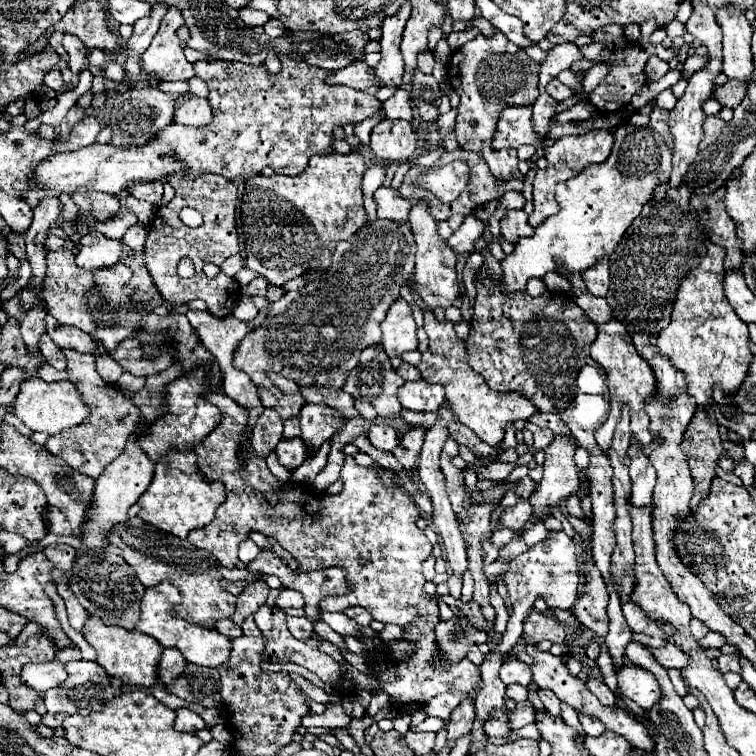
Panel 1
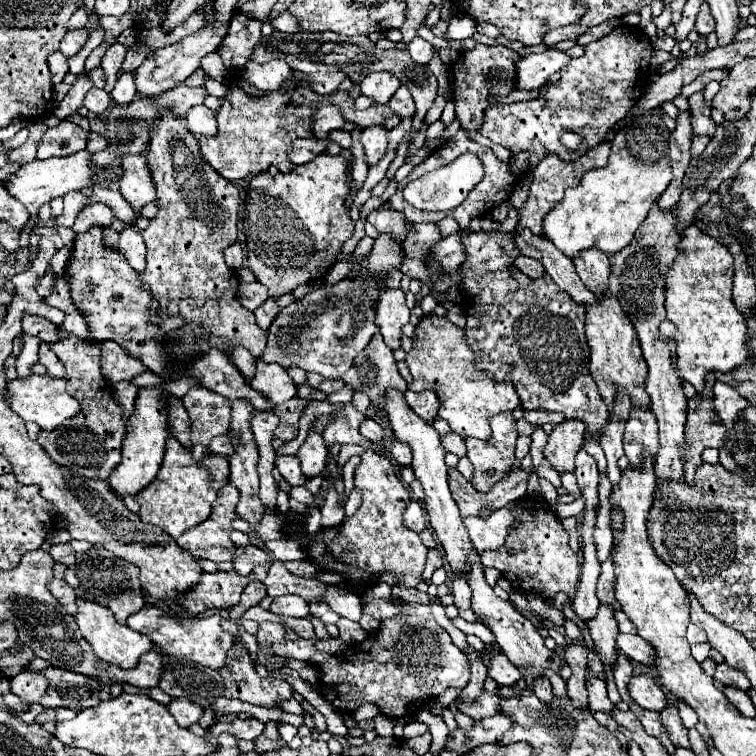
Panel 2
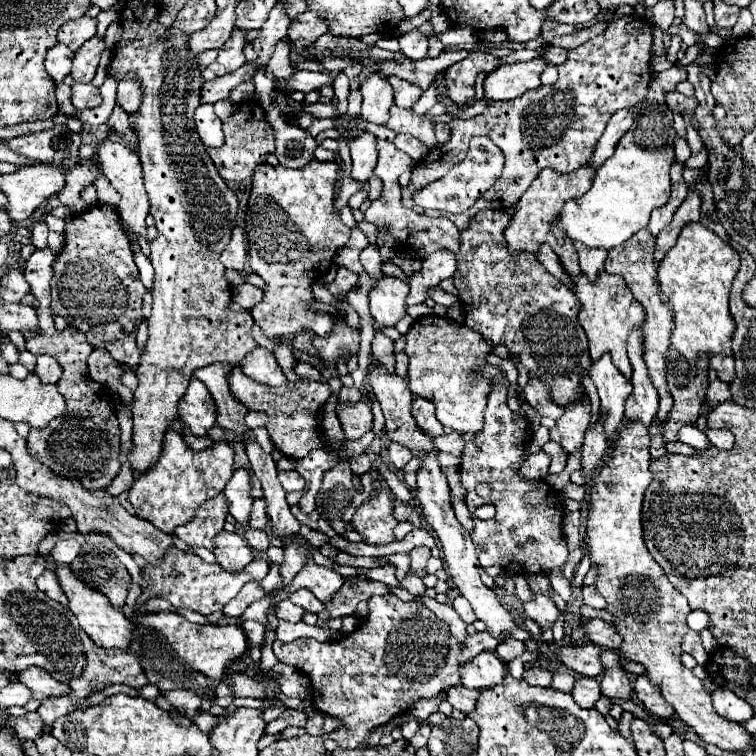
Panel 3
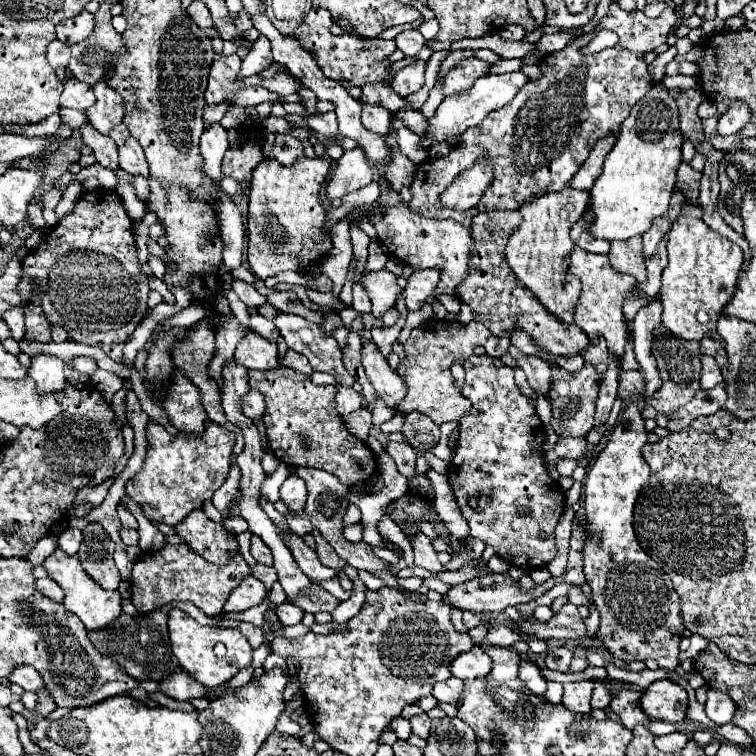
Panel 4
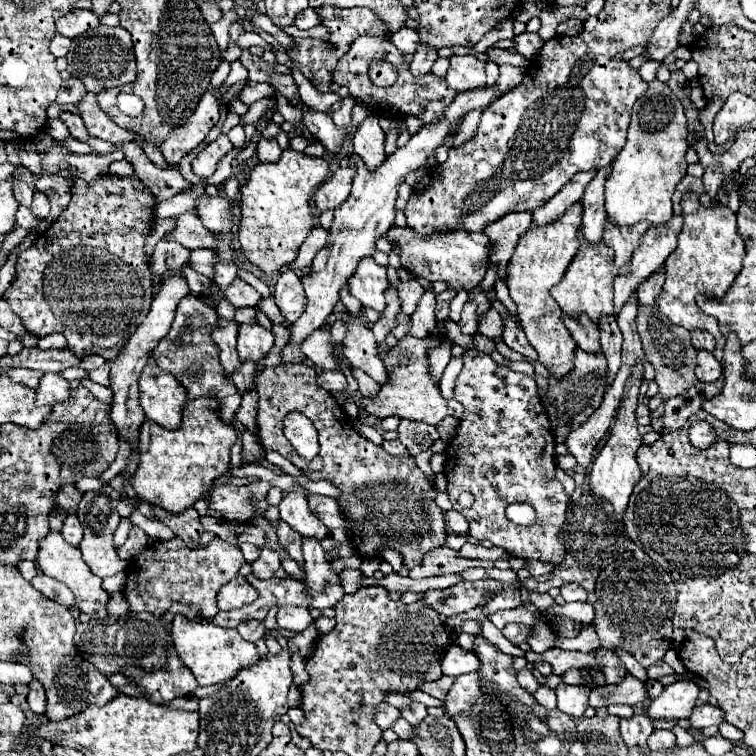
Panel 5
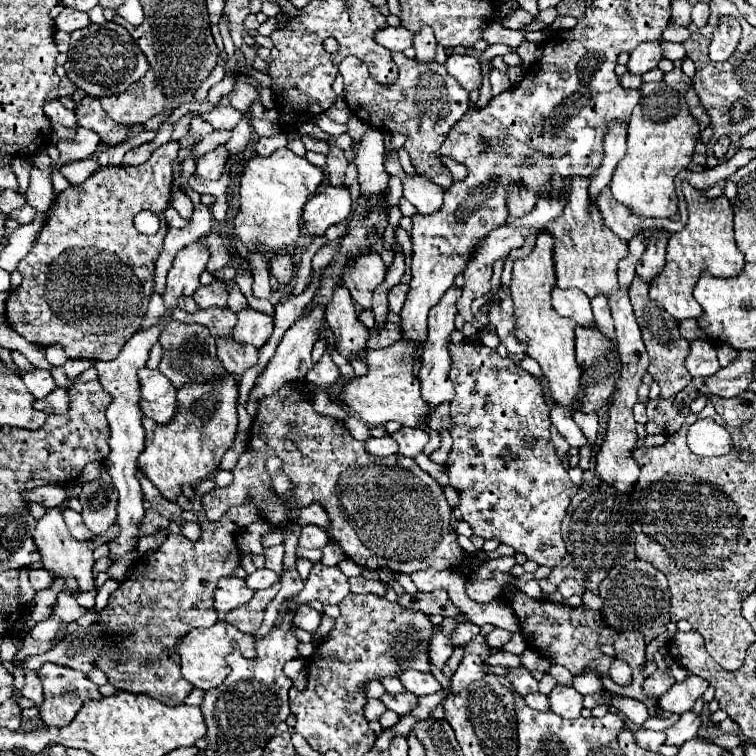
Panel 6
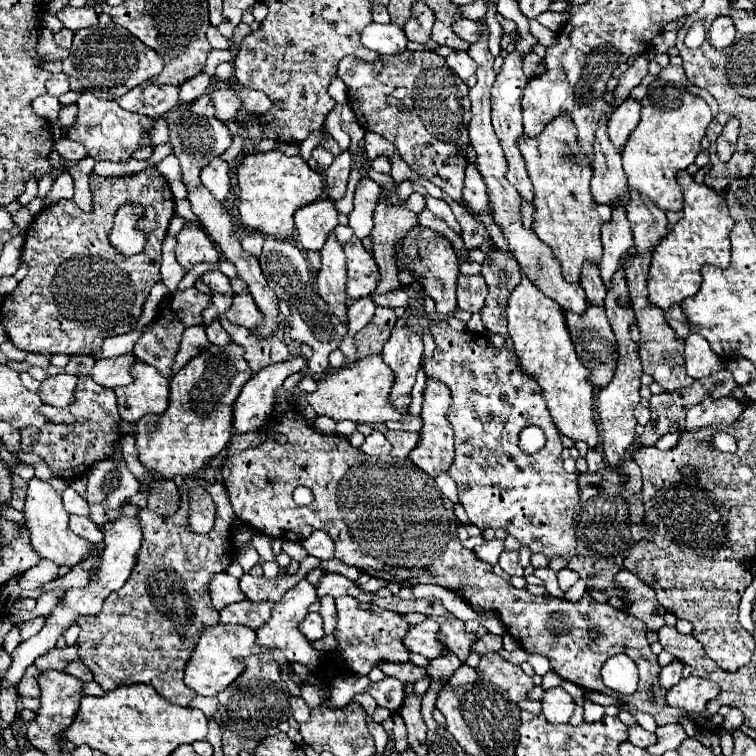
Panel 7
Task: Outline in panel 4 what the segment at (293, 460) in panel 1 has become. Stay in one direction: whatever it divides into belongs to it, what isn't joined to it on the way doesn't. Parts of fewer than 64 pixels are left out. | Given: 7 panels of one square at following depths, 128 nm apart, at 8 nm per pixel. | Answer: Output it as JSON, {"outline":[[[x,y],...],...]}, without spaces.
{"outline":[[[296,474],[288,476],[280,488],[280,500],[284,500],[290,506],[290,510],[302,508],[306,502],[306,482]]]}

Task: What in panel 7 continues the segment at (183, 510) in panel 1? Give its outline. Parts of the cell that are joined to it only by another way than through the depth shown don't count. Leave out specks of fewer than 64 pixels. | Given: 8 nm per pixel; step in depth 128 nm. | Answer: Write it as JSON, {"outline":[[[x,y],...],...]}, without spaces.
{"outline":[[[232,344],[232,352],[220,352],[212,346],[202,356],[196,356],[184,370],[180,370],[170,380],[170,406],[164,416],[142,416],[136,422],[136,448],[138,458],[146,470],[158,480],[172,480],[174,476],[196,476],[204,470],[212,458],[216,458],[232,438],[232,410],[242,386],[250,380],[252,372],[244,360],[244,350],[238,344]]]}

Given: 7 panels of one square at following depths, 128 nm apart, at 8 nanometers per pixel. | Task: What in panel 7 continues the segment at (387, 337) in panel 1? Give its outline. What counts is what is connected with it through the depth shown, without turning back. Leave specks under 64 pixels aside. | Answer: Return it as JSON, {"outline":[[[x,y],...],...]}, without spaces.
{"outline":[[[352,236],[344,244],[346,252],[346,268],[348,268],[348,282],[346,282],[346,294],[352,300],[370,296],[376,290],[380,270],[376,266],[374,256],[362,246],[362,240]]]}

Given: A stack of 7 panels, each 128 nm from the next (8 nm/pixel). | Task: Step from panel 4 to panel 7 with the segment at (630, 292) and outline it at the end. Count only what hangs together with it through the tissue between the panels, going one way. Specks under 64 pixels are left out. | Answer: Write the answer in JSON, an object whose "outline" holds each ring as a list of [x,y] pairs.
{"outline":[[[558,116],[540,136],[536,136],[536,138],[522,136],[518,148],[526,160],[528,176],[532,180],[534,192],[536,192],[536,196],[534,196],[536,216],[534,216],[532,230],[536,232],[536,236],[542,242],[546,242],[552,248],[554,258],[560,262],[564,280],[572,282],[572,284],[580,284],[584,262],[598,266],[602,260],[604,248],[602,248],[602,240],[600,240],[600,230],[602,230],[602,224],[612,220],[612,210],[604,208],[592,200],[592,194],[590,194],[592,170],[588,168],[588,164],[584,164],[584,160],[580,160],[580,148],[576,144],[576,128],[574,128],[572,120],[568,120],[568,116]]]}

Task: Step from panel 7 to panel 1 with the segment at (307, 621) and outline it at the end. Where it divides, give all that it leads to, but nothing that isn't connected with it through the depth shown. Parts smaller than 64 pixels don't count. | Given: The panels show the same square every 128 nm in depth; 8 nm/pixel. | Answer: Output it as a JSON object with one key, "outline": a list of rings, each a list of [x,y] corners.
{"outline":[[[284,588],[280,590],[280,596],[276,598],[276,606],[278,608],[302,608],[304,606],[304,598],[300,592]]]}

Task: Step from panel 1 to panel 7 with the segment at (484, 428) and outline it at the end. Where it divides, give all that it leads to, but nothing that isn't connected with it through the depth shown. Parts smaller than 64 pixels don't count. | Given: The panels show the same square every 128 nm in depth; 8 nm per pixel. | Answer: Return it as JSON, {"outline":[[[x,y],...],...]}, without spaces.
{"outline":[[[382,354],[366,356],[360,362],[348,364],[346,368],[340,368],[338,372],[332,372],[320,378],[318,390],[312,394],[304,394],[298,388],[300,380],[302,376],[290,376],[284,380],[284,388],[292,392],[294,398],[304,398],[318,412],[318,416],[330,416],[332,420],[352,420],[356,424],[360,422],[378,424],[378,422],[388,422],[388,420],[402,420],[404,416],[390,400],[390,390],[396,382],[396,374],[392,372],[388,364],[384,364]]]}

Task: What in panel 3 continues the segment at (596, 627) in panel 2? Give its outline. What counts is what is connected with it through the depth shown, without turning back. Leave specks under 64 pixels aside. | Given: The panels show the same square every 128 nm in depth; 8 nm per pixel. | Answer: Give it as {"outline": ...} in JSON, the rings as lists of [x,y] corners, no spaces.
{"outline":[[[602,650],[600,662],[604,666],[604,674],[600,680],[602,694],[628,700],[632,696],[632,686],[630,686],[628,674],[620,662],[620,654],[614,650]]]}

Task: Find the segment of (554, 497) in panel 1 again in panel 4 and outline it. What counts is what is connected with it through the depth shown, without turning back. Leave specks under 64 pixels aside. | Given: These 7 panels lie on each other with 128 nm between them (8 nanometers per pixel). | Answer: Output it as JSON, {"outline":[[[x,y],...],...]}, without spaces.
{"outline":[[[584,364],[580,372],[566,372],[556,370],[552,374],[552,428],[562,438],[584,438],[592,430],[594,410],[596,410],[596,396],[598,396],[598,374],[590,364]]]}

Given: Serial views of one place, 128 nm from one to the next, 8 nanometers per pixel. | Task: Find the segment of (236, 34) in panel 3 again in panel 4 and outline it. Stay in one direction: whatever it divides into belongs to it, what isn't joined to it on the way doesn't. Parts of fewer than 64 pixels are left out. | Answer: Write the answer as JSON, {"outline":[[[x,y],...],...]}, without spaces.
{"outline":[[[220,56],[212,62],[208,74],[208,88],[206,88],[206,104],[230,100],[240,106],[258,106],[262,102],[280,104],[282,98],[278,94],[257,86],[246,87],[242,82],[236,82],[240,70],[240,56]]]}

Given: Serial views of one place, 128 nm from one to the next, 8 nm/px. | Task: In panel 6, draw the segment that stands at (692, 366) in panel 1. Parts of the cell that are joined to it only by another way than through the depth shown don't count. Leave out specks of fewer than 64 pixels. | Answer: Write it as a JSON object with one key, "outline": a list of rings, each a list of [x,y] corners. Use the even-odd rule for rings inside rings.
{"outline":[[[682,184],[682,192],[688,204],[688,222],[680,232],[674,232],[668,238],[666,248],[666,266],[660,276],[650,284],[652,300],[660,302],[664,310],[680,320],[700,318],[704,312],[700,304],[694,300],[692,290],[702,272],[708,272],[716,278],[732,278],[738,276],[744,268],[744,254],[738,252],[734,242],[734,226],[732,226],[732,204],[728,198],[704,198],[700,190],[692,188],[690,184]],[[721,343],[716,347],[717,357],[720,367],[726,367],[732,360],[738,356],[738,352],[731,346]]]}

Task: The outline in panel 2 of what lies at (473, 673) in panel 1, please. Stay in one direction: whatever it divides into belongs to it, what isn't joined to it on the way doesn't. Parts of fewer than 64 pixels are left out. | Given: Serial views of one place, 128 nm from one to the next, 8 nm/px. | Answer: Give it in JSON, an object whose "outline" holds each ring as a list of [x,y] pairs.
{"outline":[[[408,604],[404,616],[382,620],[378,632],[372,632],[360,646],[350,648],[354,656],[352,662],[318,652],[314,640],[284,640],[272,644],[272,650],[278,656],[292,656],[316,664],[322,670],[322,694],[342,712],[354,712],[360,704],[372,702],[388,718],[402,718],[440,696],[446,688],[466,688],[470,680],[470,662],[466,654],[452,644],[448,632],[436,624],[430,606],[424,604]]]}

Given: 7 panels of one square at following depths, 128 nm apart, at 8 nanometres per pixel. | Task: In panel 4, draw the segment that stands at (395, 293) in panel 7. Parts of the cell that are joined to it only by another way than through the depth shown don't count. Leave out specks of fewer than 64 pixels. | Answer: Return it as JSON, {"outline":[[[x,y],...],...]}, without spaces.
{"outline":[[[424,268],[412,272],[412,276],[408,278],[408,286],[404,290],[408,310],[418,310],[426,302],[426,298],[434,294],[440,274],[442,272],[438,268]]]}

